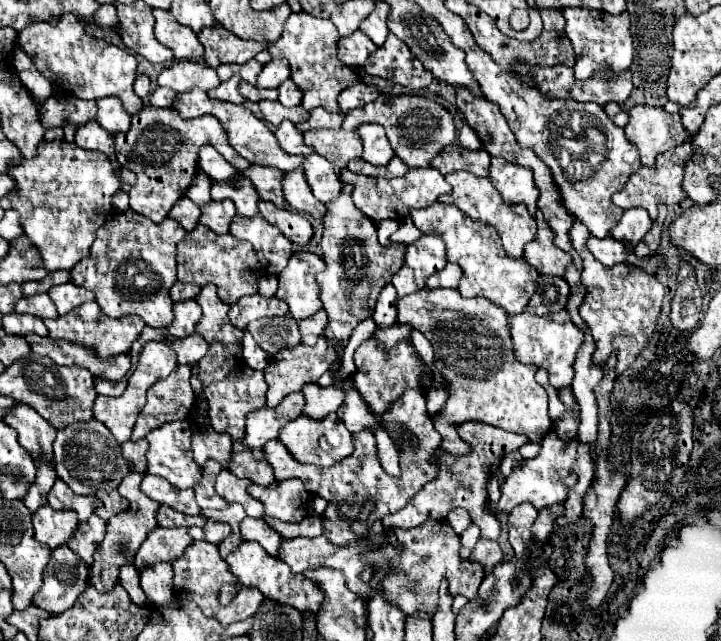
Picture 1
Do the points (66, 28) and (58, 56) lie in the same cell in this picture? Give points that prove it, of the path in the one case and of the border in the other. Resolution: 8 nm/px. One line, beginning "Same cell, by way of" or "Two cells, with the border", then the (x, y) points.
Same cell, by way of (62, 43)

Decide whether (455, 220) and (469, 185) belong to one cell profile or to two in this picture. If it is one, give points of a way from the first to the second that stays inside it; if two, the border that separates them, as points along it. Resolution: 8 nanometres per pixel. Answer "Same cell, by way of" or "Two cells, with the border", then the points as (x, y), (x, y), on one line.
Two cells, with the border (439, 201), (460, 209), (472, 220), (493, 226), (500, 235), (506, 256), (511, 259), (523, 257)

